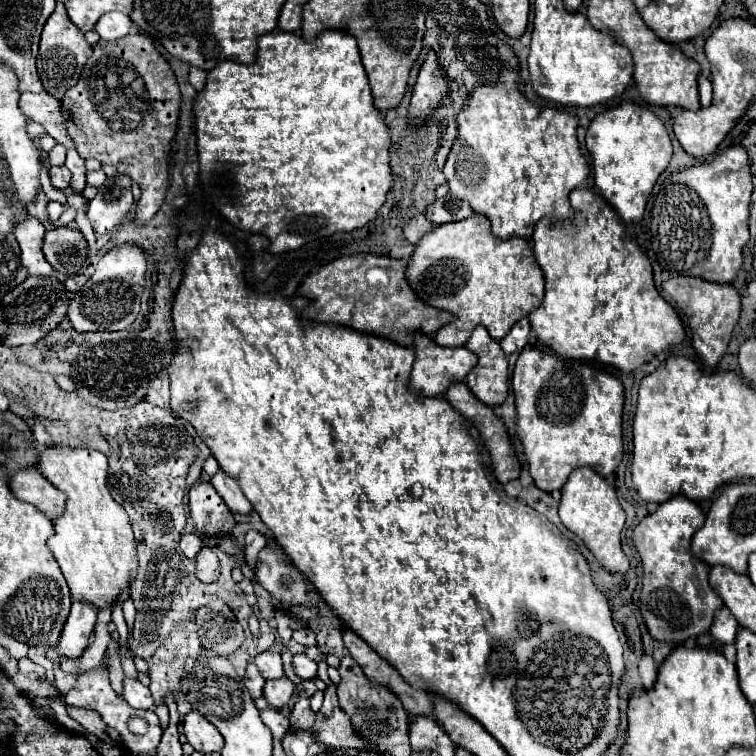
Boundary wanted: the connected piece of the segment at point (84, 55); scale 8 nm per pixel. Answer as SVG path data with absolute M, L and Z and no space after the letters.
M57 1L53 15L47 19L47 23L43 27L41 43L39 43L39 55L37 55L37 73L39 73L39 79L45 87L45 91L49 91L55 99L63 99L65 91L69 87L73 87L77 83L77 79L81 77L83 65L89 59L89 55L91 55L89 43L85 41L83 33L67 17L65 5L61 1Z

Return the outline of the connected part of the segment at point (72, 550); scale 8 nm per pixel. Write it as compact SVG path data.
M43 447L37 471L69 497L65 513L53 521L55 535L47 545L69 583L73 601L91 603L95 609L113 605L137 575L137 547L125 509L113 501L105 485L105 455L95 449Z

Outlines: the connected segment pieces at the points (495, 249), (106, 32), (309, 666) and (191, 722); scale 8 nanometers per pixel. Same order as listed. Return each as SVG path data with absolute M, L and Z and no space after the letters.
M477 213L463 221L445 223L441 227L437 227L435 231L431 231L429 235L425 235L415 245L415 253L407 267L407 279L409 279L411 287L415 289L415 293L421 297L421 301L457 315L455 321L447 323L435 335L435 341L441 347L465 345L477 325L487 327L487 331L493 339L503 339L517 319L527 317L537 305L541 305L543 291L545 291L545 277L543 277L541 267L535 261L529 241L523 237L517 237L517 235L509 237L509 239L495 237L491 233L489 219L485 219L485 215L477 215Z
M111 11L111 13L105 13L97 25L95 25L95 31L99 33L99 37L103 41L115 41L115 39L121 39L129 33L133 21L129 19L129 15L125 13L119 13L119 11Z
M293 655L293 667L303 681L317 679L317 663L311 661L307 655Z
M191 711L185 715L183 729L185 729L189 745L195 751L201 751L205 755L213 755L221 751L223 747L221 733L199 711Z

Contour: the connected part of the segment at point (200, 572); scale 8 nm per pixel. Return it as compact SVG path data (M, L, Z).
M203 547L197 555L197 577L203 583L213 583L213 581L217 581L219 573L221 573L221 567L219 567L219 559L217 559L215 551Z

